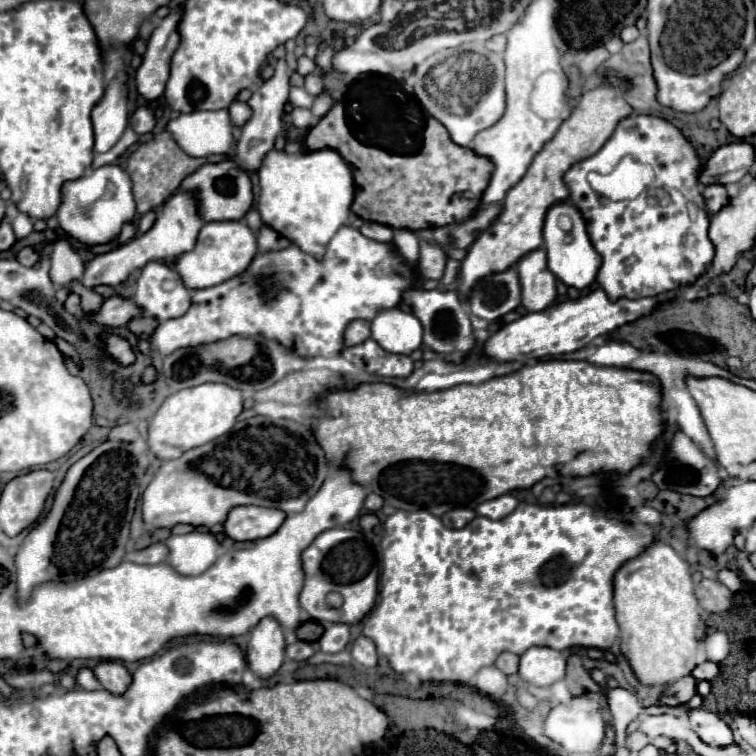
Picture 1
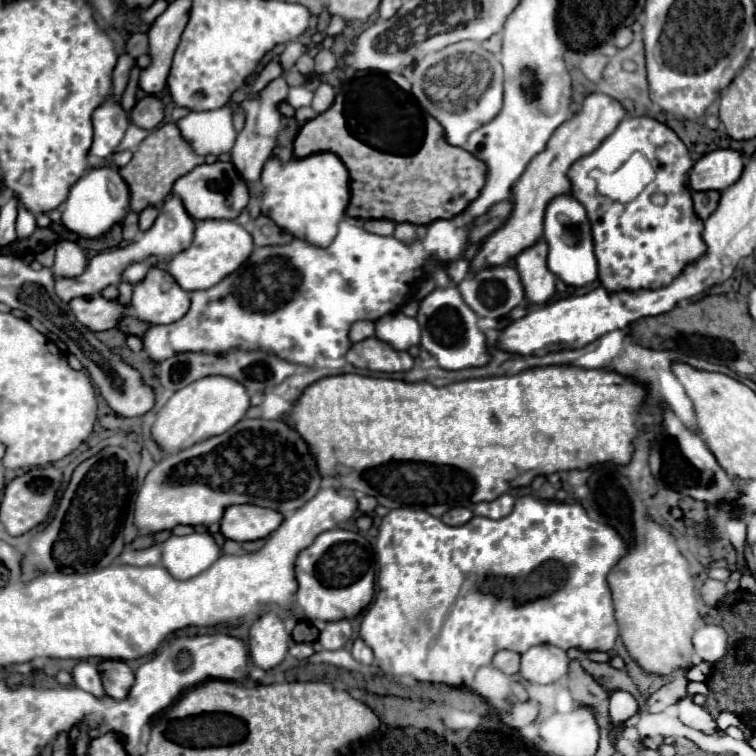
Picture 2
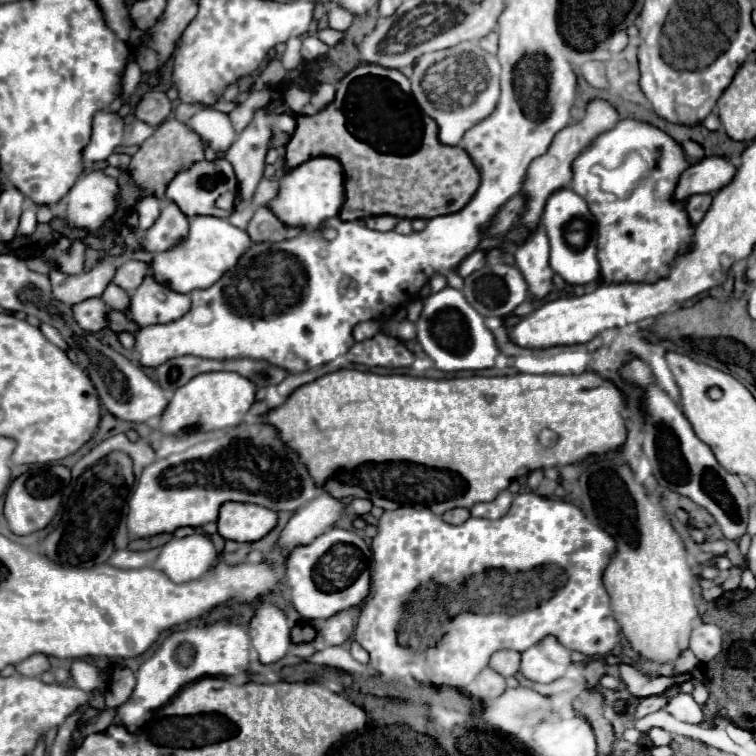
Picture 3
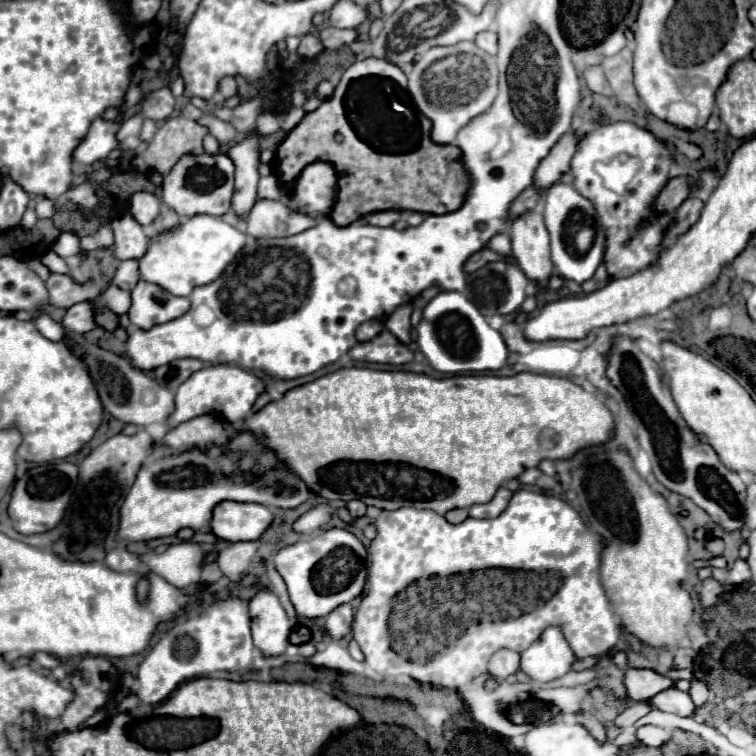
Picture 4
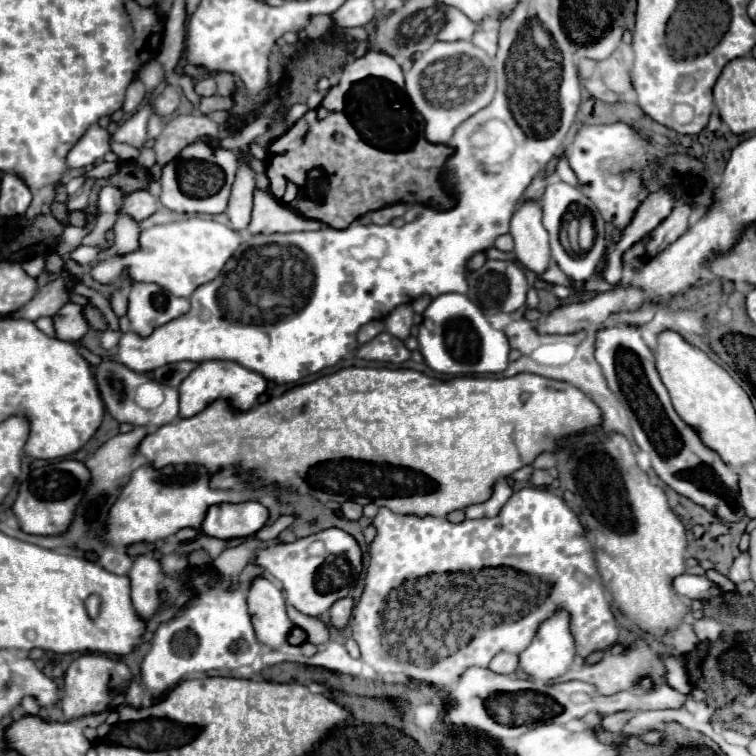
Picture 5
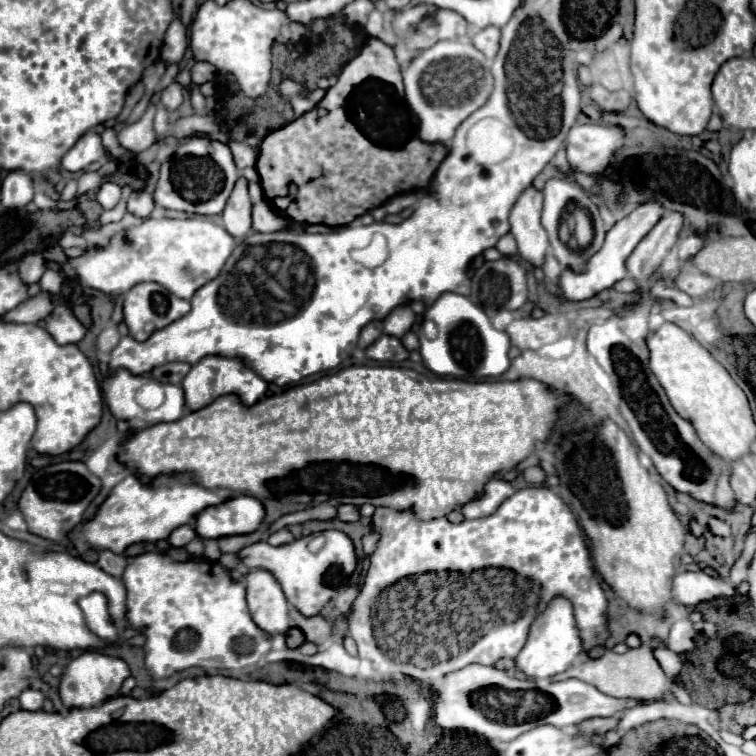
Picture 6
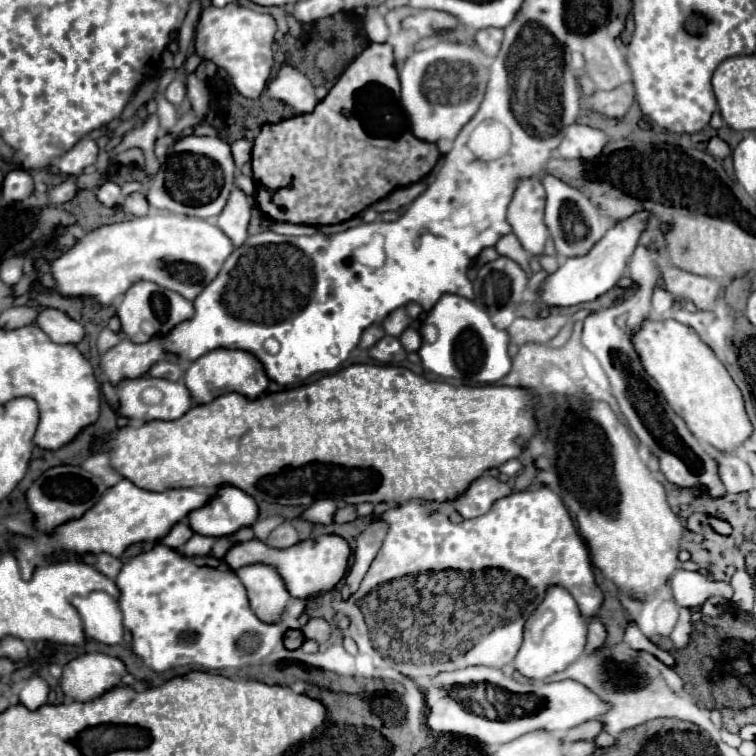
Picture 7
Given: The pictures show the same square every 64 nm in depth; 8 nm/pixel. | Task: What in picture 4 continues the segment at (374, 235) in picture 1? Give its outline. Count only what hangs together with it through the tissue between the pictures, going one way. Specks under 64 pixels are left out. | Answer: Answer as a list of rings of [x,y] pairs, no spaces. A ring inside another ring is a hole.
[[[386,210],[386,212],[374,212],[366,216],[366,222],[372,226],[392,226],[400,218],[400,212],[396,210]]]

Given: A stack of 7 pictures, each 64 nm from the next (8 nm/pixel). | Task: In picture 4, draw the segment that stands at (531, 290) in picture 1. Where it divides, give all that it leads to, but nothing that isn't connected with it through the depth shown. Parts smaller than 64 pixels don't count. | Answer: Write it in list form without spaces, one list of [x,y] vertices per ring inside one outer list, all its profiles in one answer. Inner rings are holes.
[[[526,212],[516,218],[510,226],[512,256],[516,258],[528,280],[534,280],[540,290],[546,288],[552,262],[550,262],[550,242],[542,216],[536,212]]]

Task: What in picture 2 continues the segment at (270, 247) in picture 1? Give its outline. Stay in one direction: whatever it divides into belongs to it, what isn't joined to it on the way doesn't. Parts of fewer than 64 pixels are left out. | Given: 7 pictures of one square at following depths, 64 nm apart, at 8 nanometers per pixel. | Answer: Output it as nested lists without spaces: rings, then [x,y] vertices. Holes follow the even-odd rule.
[[[260,216],[252,222],[252,228],[250,228],[250,234],[254,238],[254,244],[256,246],[282,246],[282,244],[290,244],[294,238],[280,230],[270,218],[266,216]]]

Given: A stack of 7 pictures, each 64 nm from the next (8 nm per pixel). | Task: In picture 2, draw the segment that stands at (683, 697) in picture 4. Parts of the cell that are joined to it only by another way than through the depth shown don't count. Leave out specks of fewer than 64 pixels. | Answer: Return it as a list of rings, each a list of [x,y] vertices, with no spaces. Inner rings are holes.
[[[684,698],[678,702],[678,706],[684,710],[686,714],[686,726],[696,728],[708,736],[722,736],[724,732],[718,728],[716,720],[710,716],[710,712],[706,712],[702,706],[696,706],[692,702],[692,698]]]

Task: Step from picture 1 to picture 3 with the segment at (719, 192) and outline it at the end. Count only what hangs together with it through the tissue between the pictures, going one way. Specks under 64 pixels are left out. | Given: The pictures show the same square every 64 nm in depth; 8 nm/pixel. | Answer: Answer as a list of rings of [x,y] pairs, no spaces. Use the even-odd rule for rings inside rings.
[[[694,194],[694,196],[688,198],[686,210],[688,210],[688,216],[690,216],[692,224],[702,222],[702,218],[708,212],[710,204],[712,204],[712,196],[710,194]]]

